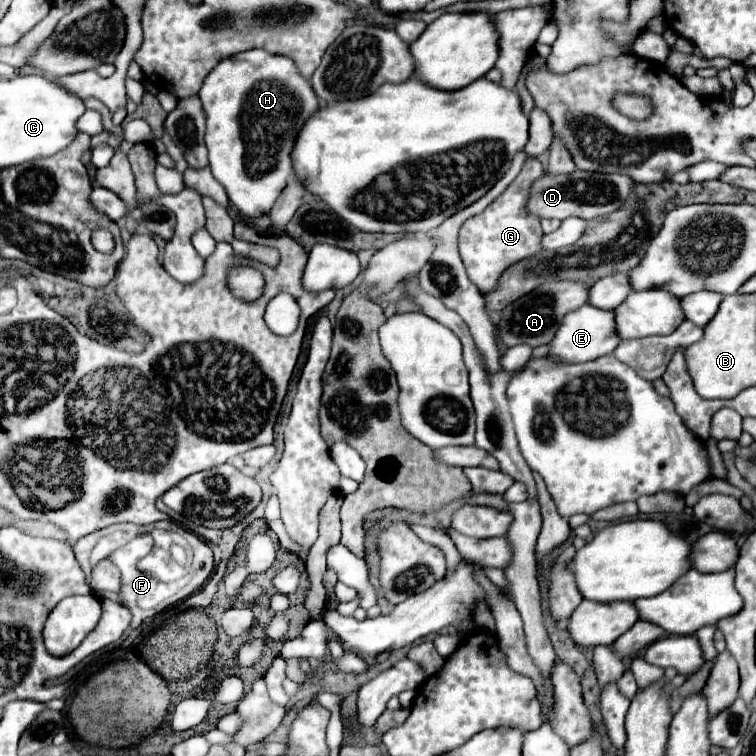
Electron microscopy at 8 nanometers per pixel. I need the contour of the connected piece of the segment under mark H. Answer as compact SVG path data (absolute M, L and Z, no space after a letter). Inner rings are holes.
M258 48L220 60L206 76L198 96L208 116L206 140L210 168L242 216L256 218L270 212L290 172L294 172L290 154L296 136L318 110L318 96L314 90L310 94L310 88L310 80L298 72L288 56L268 54Z

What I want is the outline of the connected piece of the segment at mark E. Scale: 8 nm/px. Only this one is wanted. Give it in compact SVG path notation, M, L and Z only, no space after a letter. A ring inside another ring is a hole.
M582 306L562 320L562 326L558 328L558 334L550 342L552 356L558 356L564 362L588 362L598 356L606 356L614 352L614 348L620 344L620 336L616 334L616 314L614 310L600 310L596 306ZM602 334L606 340L602 340Z

